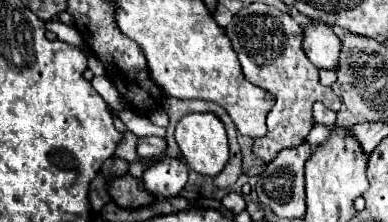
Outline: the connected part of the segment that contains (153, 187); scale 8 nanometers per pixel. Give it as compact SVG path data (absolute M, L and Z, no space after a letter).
M163 158L145 170L143 182L153 196L177 196L187 182L187 164L179 158Z

